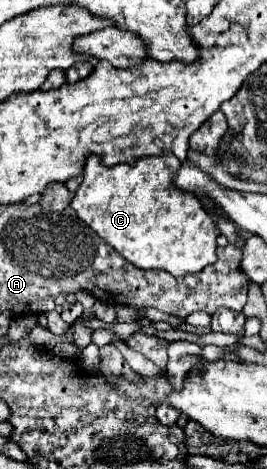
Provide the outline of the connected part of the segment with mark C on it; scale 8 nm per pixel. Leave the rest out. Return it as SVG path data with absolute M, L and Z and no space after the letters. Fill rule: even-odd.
M167 151L161 157L141 157L133 165L121 163L113 167L105 167L99 157L87 157L83 183L75 191L71 207L75 209L77 217L85 221L103 241L107 241L119 255L123 255L129 263L141 269L165 269L173 277L185 277L189 273L199 273L207 265L215 263L215 249L217 249L217 223L215 219L203 209L201 201L187 191L175 187L175 175L179 169L179 159Z

